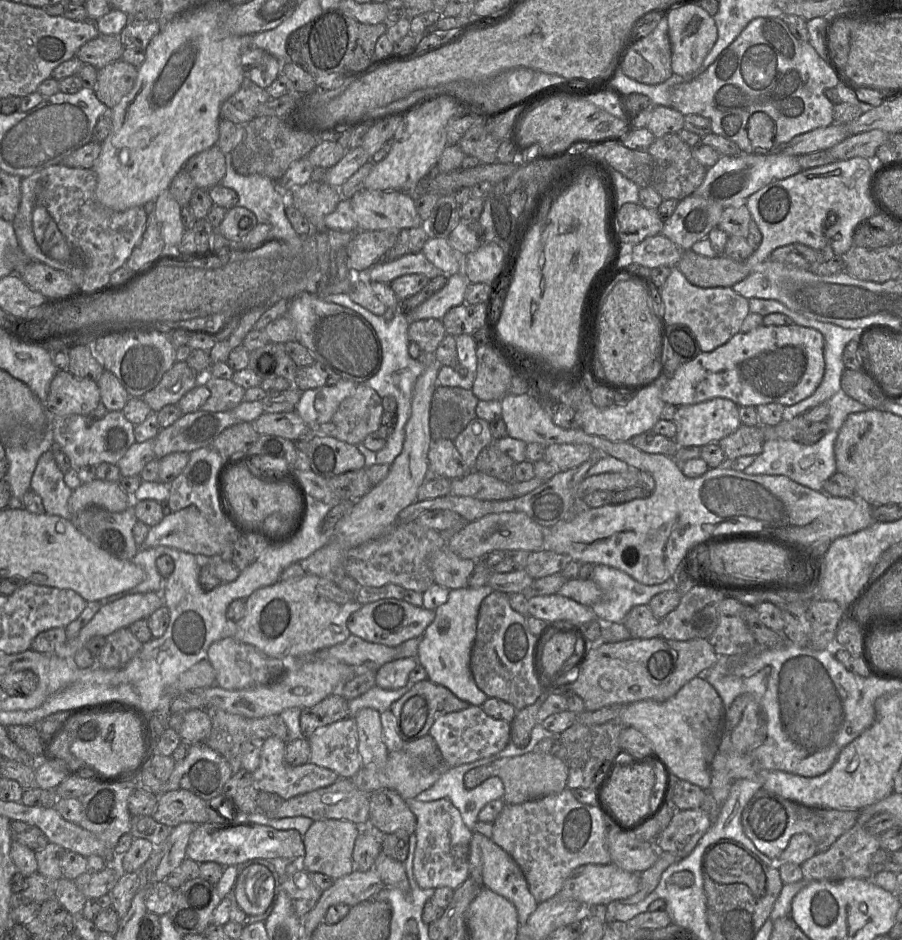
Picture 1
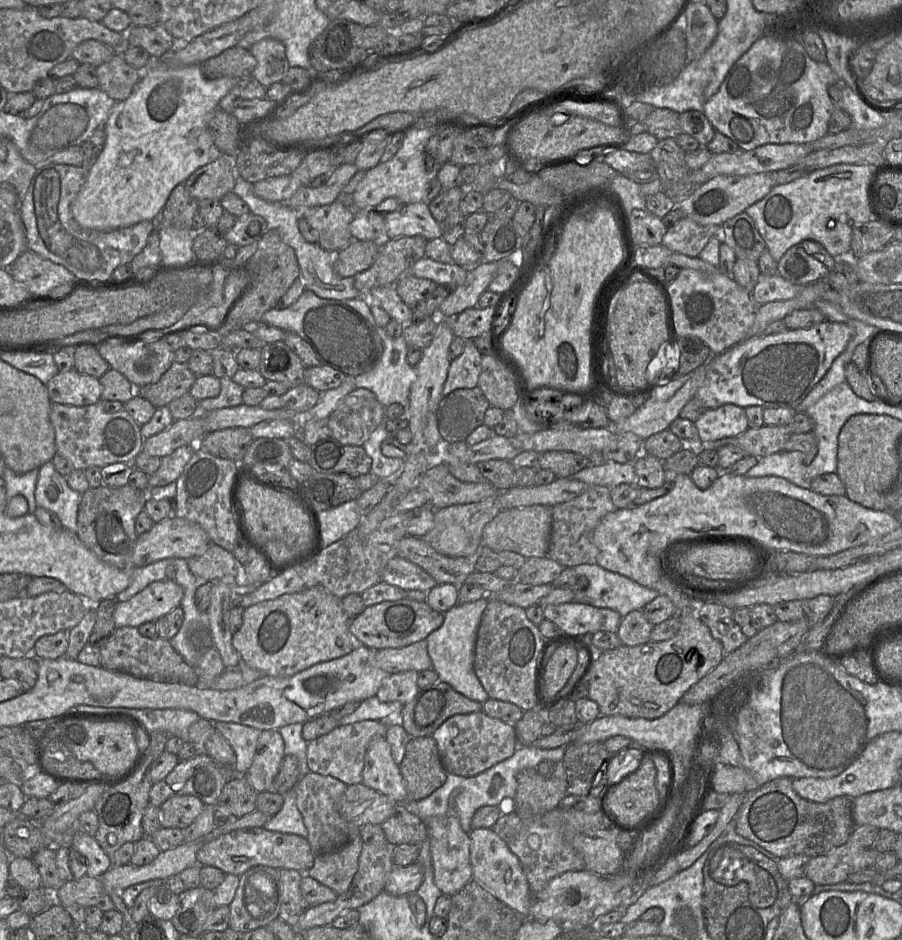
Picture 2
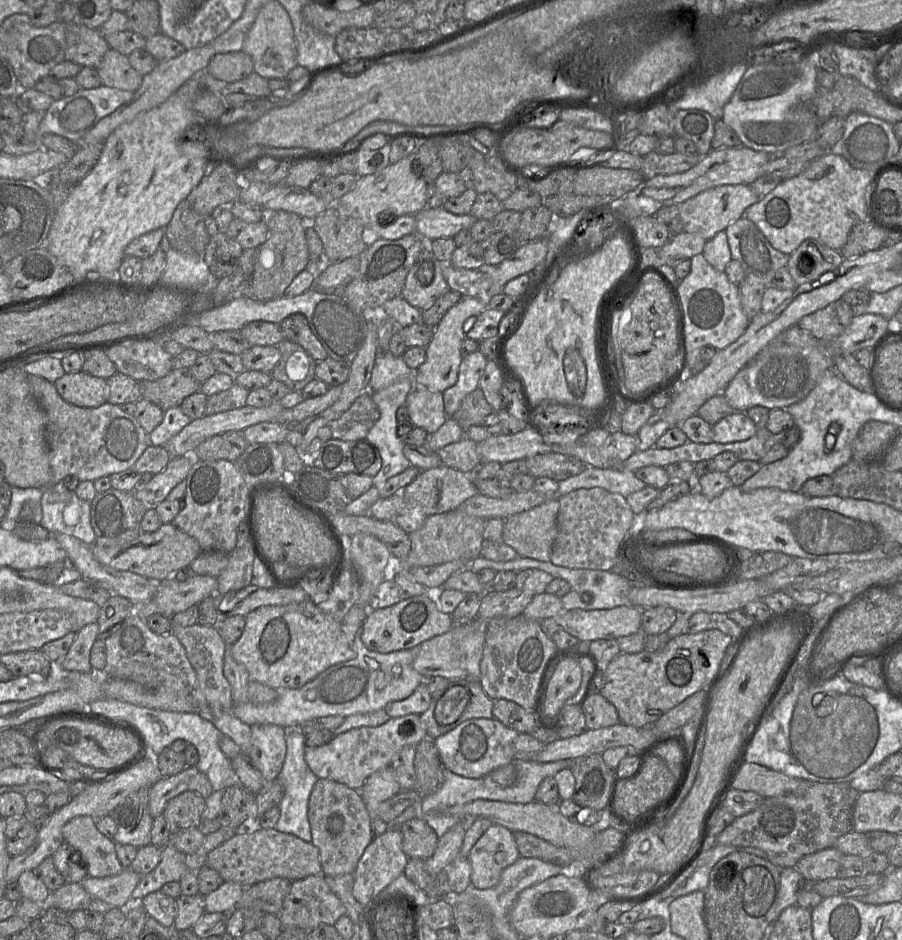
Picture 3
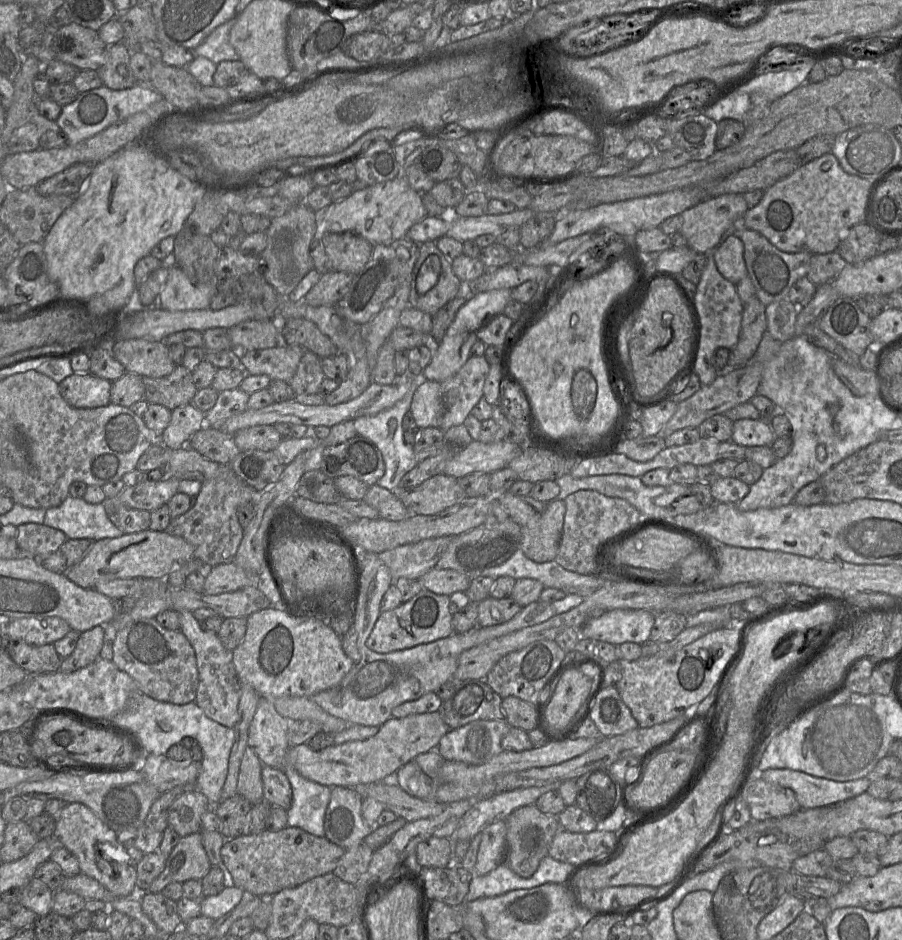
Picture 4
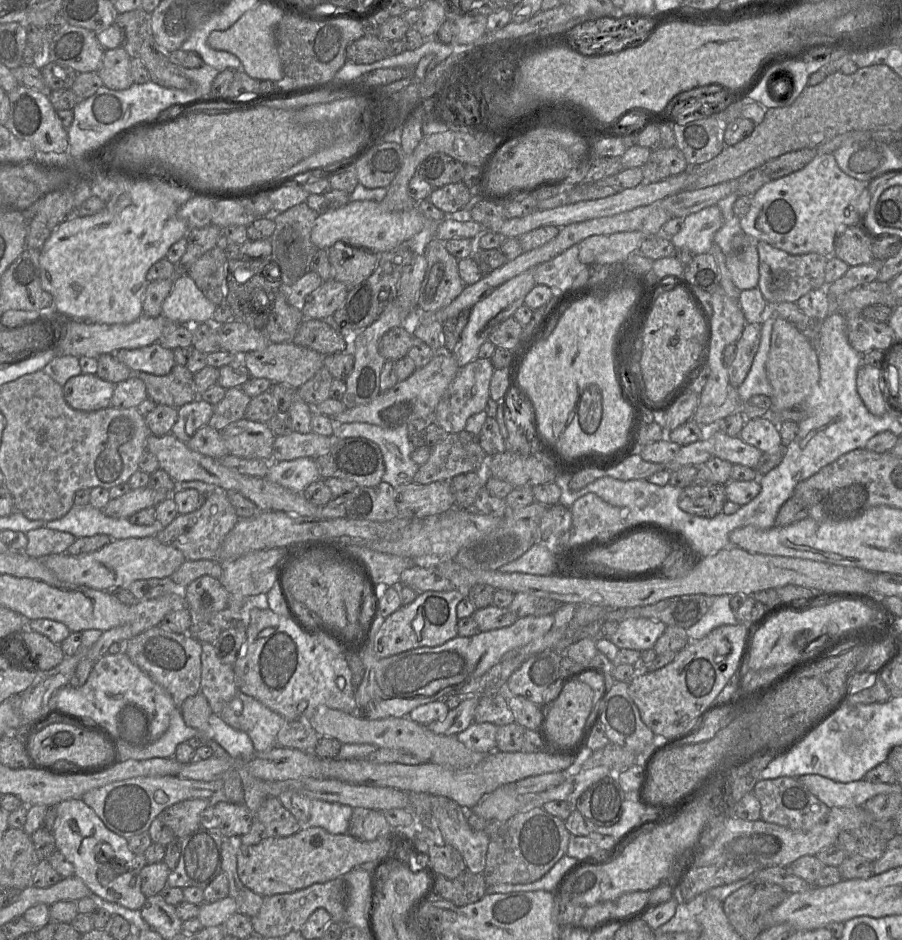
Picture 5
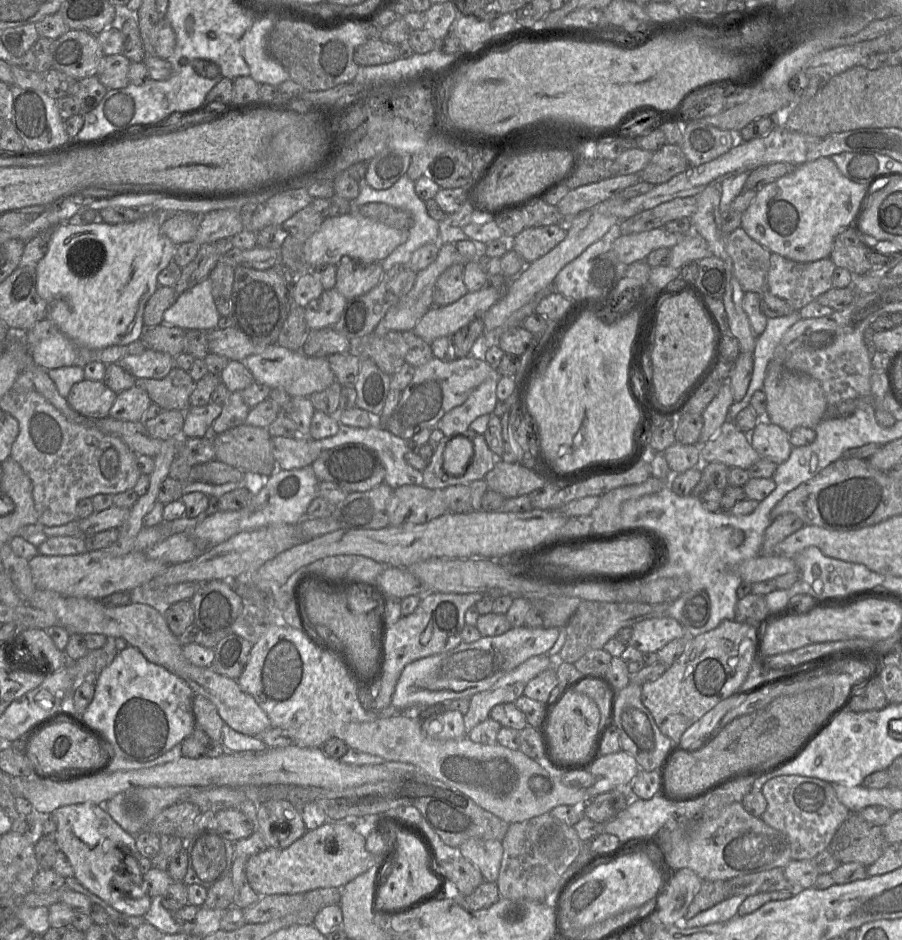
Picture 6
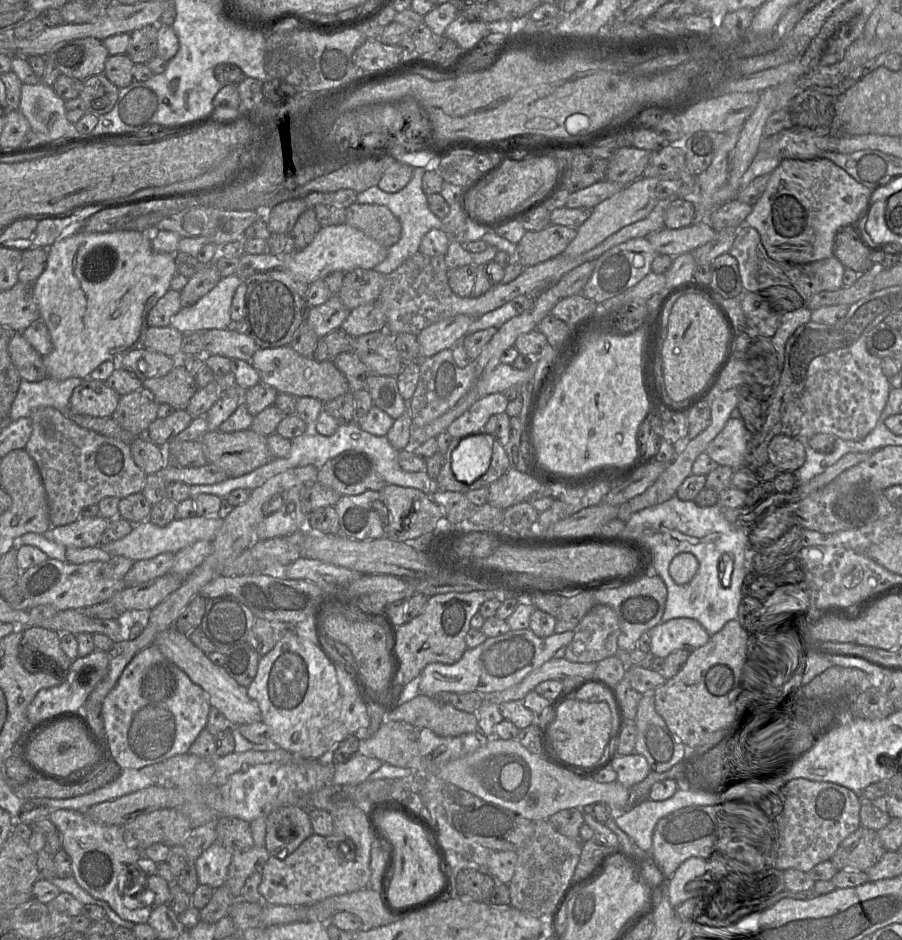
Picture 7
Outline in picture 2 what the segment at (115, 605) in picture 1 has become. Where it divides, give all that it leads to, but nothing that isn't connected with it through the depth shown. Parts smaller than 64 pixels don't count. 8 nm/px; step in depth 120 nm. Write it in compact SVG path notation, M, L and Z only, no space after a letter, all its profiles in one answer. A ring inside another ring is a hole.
M172 580L155 581L142 591L125 601L120 601L113 613L113 620L117 628L131 626L139 627L145 622L157 621L175 608L180 607L184 591Z

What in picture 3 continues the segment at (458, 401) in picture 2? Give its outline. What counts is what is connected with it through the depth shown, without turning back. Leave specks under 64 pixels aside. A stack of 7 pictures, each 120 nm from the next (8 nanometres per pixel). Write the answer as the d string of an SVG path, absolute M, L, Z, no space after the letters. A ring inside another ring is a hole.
M478 387L463 399L459 409L448 418L453 418L465 431L466 436L470 427L483 425L485 418L493 412L493 408Z

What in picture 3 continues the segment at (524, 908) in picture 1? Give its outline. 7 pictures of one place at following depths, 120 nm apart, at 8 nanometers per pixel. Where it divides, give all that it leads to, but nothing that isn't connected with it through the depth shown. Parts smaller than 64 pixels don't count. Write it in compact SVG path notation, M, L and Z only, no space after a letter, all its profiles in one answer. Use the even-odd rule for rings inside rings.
M492 824L469 852L471 884L481 890L496 886L505 868L520 857L513 832Z

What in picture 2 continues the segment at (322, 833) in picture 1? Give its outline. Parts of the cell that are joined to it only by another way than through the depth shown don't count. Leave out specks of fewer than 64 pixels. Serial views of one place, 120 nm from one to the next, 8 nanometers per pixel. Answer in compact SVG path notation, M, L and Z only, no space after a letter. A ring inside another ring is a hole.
M357 835L336 851L317 854L314 865L304 874L341 895L349 889L358 870L362 847L361 836Z

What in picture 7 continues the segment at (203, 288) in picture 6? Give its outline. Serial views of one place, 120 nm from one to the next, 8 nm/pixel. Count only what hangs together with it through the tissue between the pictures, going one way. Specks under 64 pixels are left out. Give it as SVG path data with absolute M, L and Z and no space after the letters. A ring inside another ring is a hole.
M237 275L221 277L218 284L195 304L181 308L170 319L170 326L182 333L203 332L210 329L226 329L232 321L230 308L236 289L242 283Z

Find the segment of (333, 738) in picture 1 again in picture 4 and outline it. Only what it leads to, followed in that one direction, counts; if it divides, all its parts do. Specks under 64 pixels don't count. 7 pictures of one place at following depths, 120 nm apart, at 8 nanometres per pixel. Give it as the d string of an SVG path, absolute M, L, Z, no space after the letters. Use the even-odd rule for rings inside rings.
M439 711L389 718L379 731L366 740L334 744L315 751L307 744L292 746L286 755L285 765L294 767L303 777L328 787L354 788L359 785L388 781L395 772L419 754L437 747L440 739L450 730Z

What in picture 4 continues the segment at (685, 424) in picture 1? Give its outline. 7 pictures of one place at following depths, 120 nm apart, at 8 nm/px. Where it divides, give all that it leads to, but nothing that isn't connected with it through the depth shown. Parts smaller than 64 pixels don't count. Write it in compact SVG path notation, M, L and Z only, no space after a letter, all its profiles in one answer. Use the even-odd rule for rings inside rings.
M739 419L733 423L732 442L744 447L771 446L776 439L766 419Z

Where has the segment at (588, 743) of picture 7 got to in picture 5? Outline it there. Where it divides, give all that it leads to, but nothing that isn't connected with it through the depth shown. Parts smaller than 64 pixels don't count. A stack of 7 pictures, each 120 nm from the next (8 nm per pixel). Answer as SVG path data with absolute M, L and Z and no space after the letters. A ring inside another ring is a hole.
M578 680L569 682L551 707L546 730L550 738L567 751L583 744L588 716L592 710L593 690Z

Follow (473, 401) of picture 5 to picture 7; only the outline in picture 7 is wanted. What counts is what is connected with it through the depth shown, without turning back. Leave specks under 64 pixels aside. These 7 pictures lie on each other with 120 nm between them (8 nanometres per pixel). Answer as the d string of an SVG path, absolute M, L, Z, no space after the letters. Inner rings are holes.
M492 393L479 398L447 428L453 437L462 437L474 432L482 432L491 415L505 412L508 399L503 393Z

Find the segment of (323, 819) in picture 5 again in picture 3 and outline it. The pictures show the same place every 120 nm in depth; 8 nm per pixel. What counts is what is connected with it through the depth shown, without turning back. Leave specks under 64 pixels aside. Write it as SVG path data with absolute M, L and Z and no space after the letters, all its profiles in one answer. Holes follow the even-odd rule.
M299 728L287 729L286 742L286 757L282 770L277 777L283 786L284 794L279 804L280 818L274 828L280 832L293 834L306 842L311 842L308 802L311 792L319 778L313 773L305 760L305 749L307 747L305 732Z

